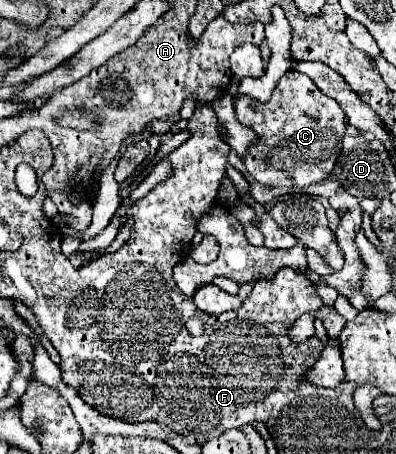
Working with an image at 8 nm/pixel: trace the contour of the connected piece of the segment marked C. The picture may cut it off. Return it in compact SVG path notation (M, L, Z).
M288 71L274 87L270 101L260 103L248 95L238 95L234 109L240 123L258 131L258 143L244 159L248 173L258 183L270 187L308 187L330 177L336 157L342 151L346 115L342 107L322 95L306 75Z

